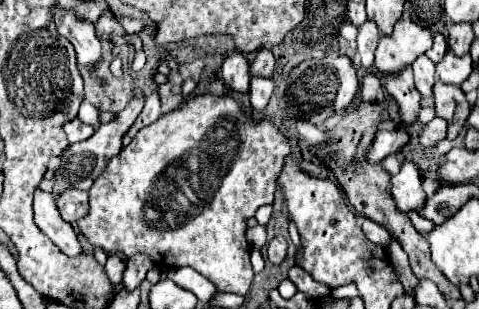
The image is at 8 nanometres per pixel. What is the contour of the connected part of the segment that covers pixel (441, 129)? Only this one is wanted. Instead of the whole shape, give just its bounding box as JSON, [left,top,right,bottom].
[419,118,447,148]

